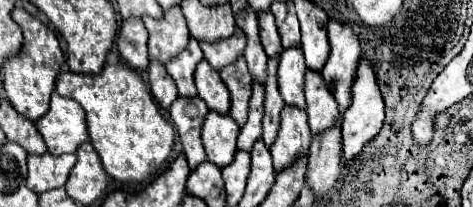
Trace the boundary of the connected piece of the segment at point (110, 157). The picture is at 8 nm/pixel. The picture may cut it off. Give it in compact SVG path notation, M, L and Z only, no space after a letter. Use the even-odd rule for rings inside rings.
M105 63L103 71L97 75L65 71L57 77L55 89L61 97L75 99L83 107L91 143L99 153L105 171L117 181L137 189L145 179L155 175L169 157L173 147L173 127L159 113L141 75L127 63Z

